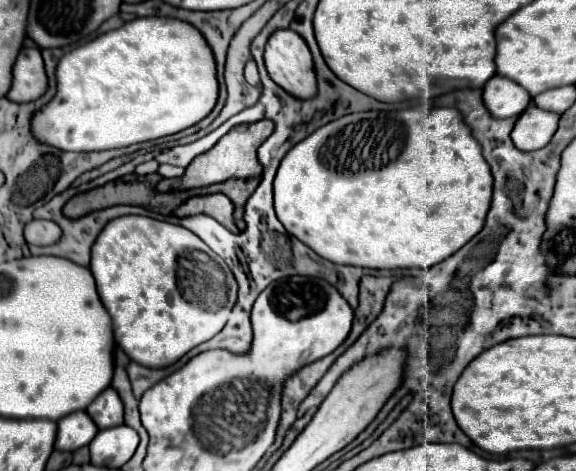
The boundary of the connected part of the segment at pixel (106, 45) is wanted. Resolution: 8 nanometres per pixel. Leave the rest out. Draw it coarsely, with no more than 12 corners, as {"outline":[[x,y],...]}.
{"outline":[[140,17],[66,53],[34,135],[104,151],[218,101],[194,25]]}

